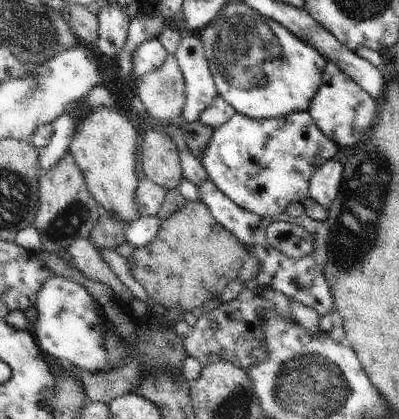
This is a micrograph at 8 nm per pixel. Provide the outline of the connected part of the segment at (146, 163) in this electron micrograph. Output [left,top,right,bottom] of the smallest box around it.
[141,125,182,190]

